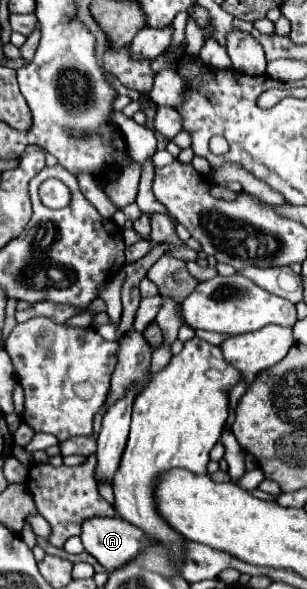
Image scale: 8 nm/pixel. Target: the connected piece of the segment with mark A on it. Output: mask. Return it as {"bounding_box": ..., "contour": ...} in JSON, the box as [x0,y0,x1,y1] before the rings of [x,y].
{"bounding_box":[82,517,154,573],"contour":[[[94,517],[82,523],[82,543],[86,547],[86,551],[110,573],[116,571],[120,567],[124,567],[124,563],[134,561],[142,549],[146,549],[148,545],[154,545],[154,541],[136,525],[124,521],[122,517]]]}

